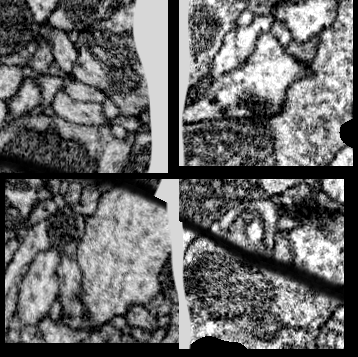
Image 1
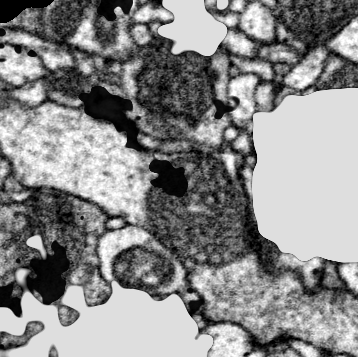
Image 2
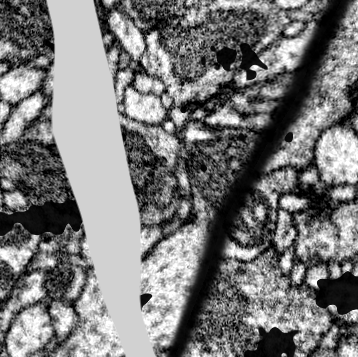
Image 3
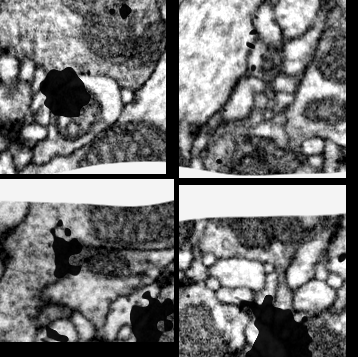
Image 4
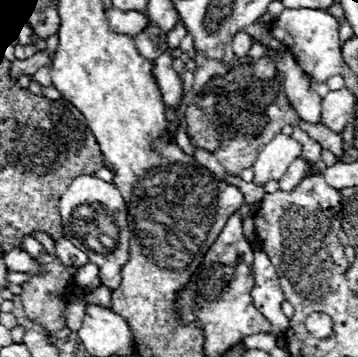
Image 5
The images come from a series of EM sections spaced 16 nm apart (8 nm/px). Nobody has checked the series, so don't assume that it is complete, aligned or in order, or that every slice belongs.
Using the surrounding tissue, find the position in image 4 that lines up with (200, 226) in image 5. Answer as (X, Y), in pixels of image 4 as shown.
(148, 232)

